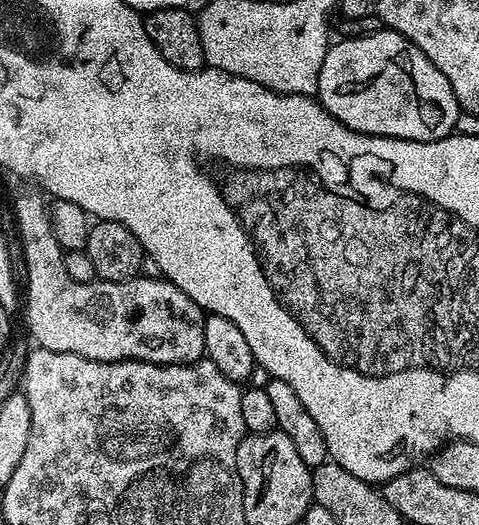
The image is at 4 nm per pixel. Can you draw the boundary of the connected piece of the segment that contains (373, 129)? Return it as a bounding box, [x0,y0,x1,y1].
[316,29,459,141]

